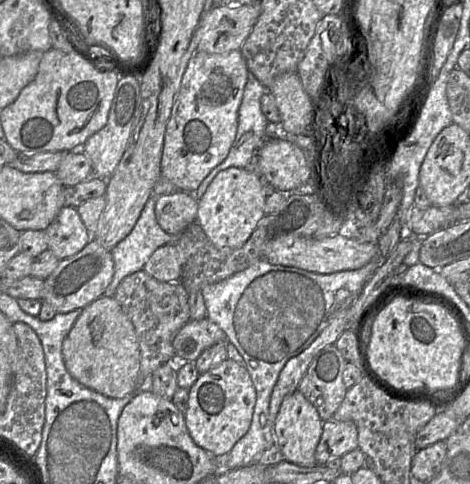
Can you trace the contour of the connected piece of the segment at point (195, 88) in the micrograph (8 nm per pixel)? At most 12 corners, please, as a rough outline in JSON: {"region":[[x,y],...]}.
{"region":[[240,50],[196,52],[161,175],[196,190],[227,157],[248,80]]}

